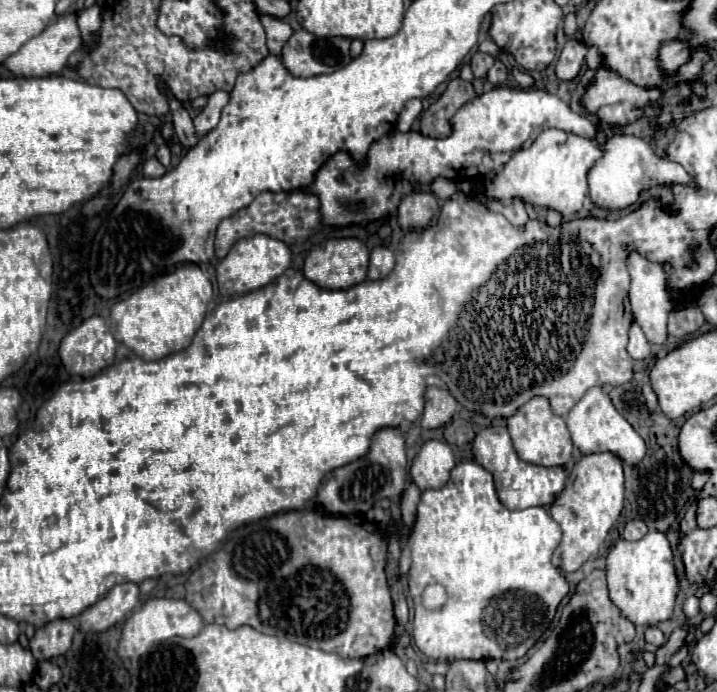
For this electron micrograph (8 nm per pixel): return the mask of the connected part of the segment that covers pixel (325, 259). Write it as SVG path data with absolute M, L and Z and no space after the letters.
M330 238L324 244L310 250L310 254L306 256L306 262L304 262L304 276L308 280L316 282L320 288L344 290L344 288L352 288L352 286L366 280L368 262L370 262L370 250L360 240L356 240L356 238Z

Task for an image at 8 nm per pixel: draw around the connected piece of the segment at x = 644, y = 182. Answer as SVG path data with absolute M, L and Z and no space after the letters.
M612 134L606 138L604 144L600 144L602 156L600 160L588 170L588 194L594 206L606 208L606 210L624 210L638 202L640 194L648 188L662 186L662 184L684 184L684 186L696 186L694 178L678 164L668 160L666 156L658 156L654 148L640 136L628 136L628 134Z

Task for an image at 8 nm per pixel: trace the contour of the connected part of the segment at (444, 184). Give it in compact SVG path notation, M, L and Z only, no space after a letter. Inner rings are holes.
M436 180L432 182L432 192L440 198L440 200L448 200L454 196L456 192L456 184L452 180Z

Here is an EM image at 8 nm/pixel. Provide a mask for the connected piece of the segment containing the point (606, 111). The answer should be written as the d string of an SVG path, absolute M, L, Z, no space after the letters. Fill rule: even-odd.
M600 68L596 72L596 82L584 94L582 104L588 112L594 112L600 122L606 124L628 124L640 118L646 102L656 102L660 98L660 90L632 86L632 82L624 82L612 70Z

